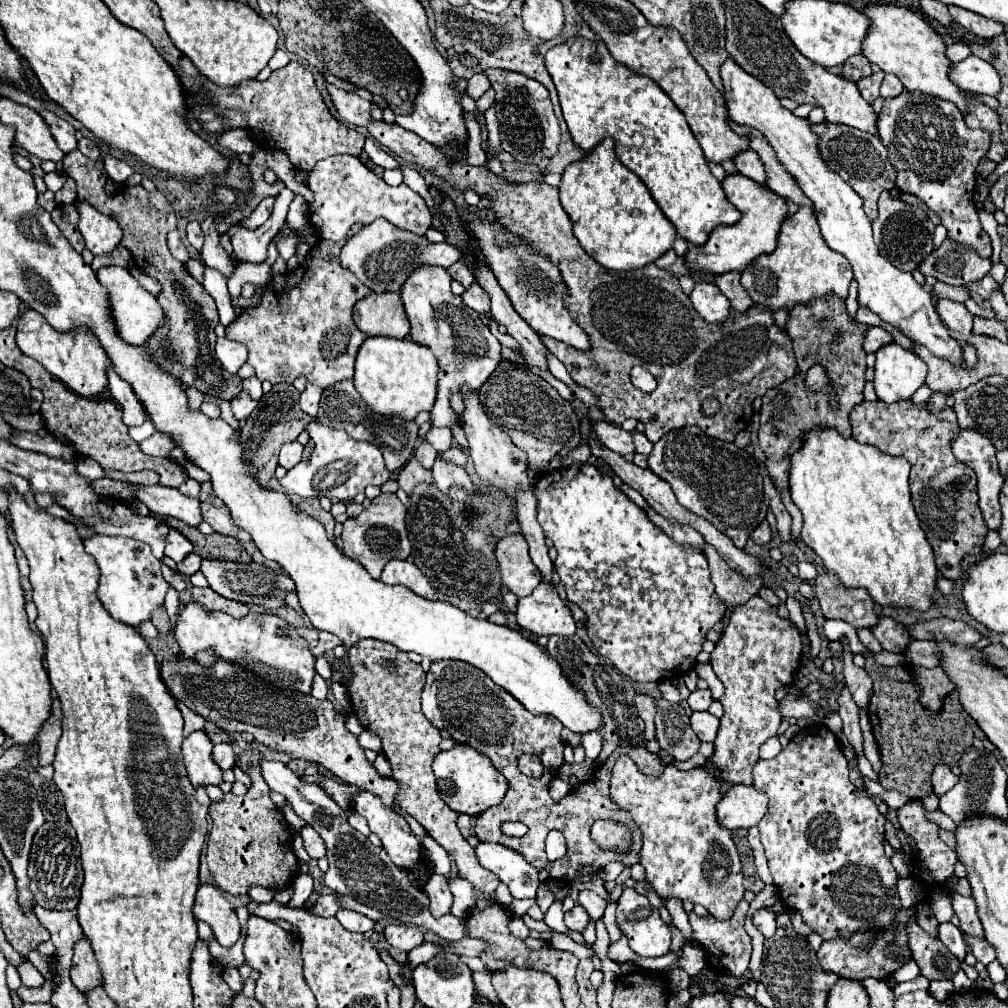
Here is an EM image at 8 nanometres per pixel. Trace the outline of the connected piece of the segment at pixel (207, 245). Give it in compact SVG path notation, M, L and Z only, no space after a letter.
M212 217L204 219L200 225L202 225L202 231L206 235L206 241L204 241L204 247L202 247L202 257L204 257L206 267L212 267L212 269L220 271L224 277L230 277L234 273L234 269L236 269L236 263L230 257L230 253L226 253L222 249L220 233L216 231Z

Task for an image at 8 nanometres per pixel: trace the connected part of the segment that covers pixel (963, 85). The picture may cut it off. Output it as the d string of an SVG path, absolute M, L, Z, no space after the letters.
M974 55L960 63L954 63L952 79L958 83L960 89L970 91L970 93L996 97L1002 89L998 71L990 63L982 61L980 57L974 57Z

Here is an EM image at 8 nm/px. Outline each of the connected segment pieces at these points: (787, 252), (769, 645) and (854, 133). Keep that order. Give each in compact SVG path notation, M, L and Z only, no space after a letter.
M800 207L798 213L794 213L782 223L774 253L760 255L742 273L742 287L746 289L750 299L770 311L790 311L796 305L806 305L812 299L846 299L850 283L850 263L846 263L846 257L842 257L842 253L836 253L826 247L814 213L806 211L804 207Z
M752 597L748 603L738 605L732 611L730 623L710 655L712 669L726 687L726 693L720 699L724 705L724 717L720 719L710 763L716 767L720 781L728 787L752 787L752 769L758 761L758 749L766 739L776 737L782 723L774 691L794 681L800 657L800 631L790 619L778 617L776 607L760 597Z
M810 123L810 129L818 137L818 149L830 171L842 175L846 183L852 185L852 189L862 197L864 211L870 221L876 221L878 217L878 197L882 191L894 187L894 167L888 163L886 147L882 145L878 135L840 125L840 123Z

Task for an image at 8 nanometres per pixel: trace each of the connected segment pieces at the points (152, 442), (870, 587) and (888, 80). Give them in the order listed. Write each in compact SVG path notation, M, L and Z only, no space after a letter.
M156 433L152 435L150 439L142 441L140 443L140 449L148 455L156 455L156 457L168 457L172 449L176 449L178 445L174 443L174 439L170 435L164 435L164 433Z
M822 429L822 431L812 431L808 435L804 435L804 445L802 451L798 451L792 459L790 459L790 493L792 493L792 501L798 505L798 509L804 515L804 527L802 527L802 541L822 559L826 571L832 571L846 587L864 587L870 597L874 599L876 605L880 607L898 607L898 609L916 609L916 611L928 611L934 605L934 593L936 589L936 579L938 579L938 569L936 569L936 561L934 561L934 551L920 527L918 515L914 511L914 505L910 501L910 489L908 489L908 473L910 473L910 465L902 459L902 457L892 457L882 453L878 447L874 445L862 445L856 439L844 439L842 435L834 433L834 429Z
M886 75L884 81L882 81L882 87L880 87L880 95L882 97L896 97L904 91L904 85L902 81L898 81L896 75Z

